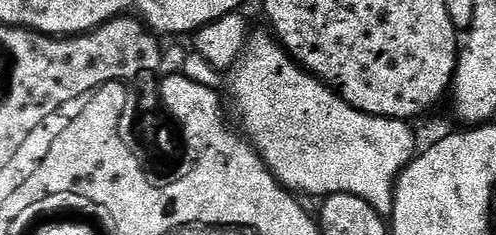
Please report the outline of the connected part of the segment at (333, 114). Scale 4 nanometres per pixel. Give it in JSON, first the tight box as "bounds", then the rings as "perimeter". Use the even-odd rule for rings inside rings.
{"bounds":[230,33,418,216],"perimeter":[[[253,33],[249,37],[240,61],[230,74],[232,106],[240,117],[239,129],[243,137],[251,142],[267,170],[285,190],[300,196],[362,196],[362,200],[366,200],[366,204],[370,204],[370,208],[374,208],[382,216],[391,215],[396,179],[418,150],[416,134],[408,127],[411,125],[398,118],[379,118],[354,109],[349,102],[342,100],[332,87],[295,62],[275,37],[265,34]]]}

